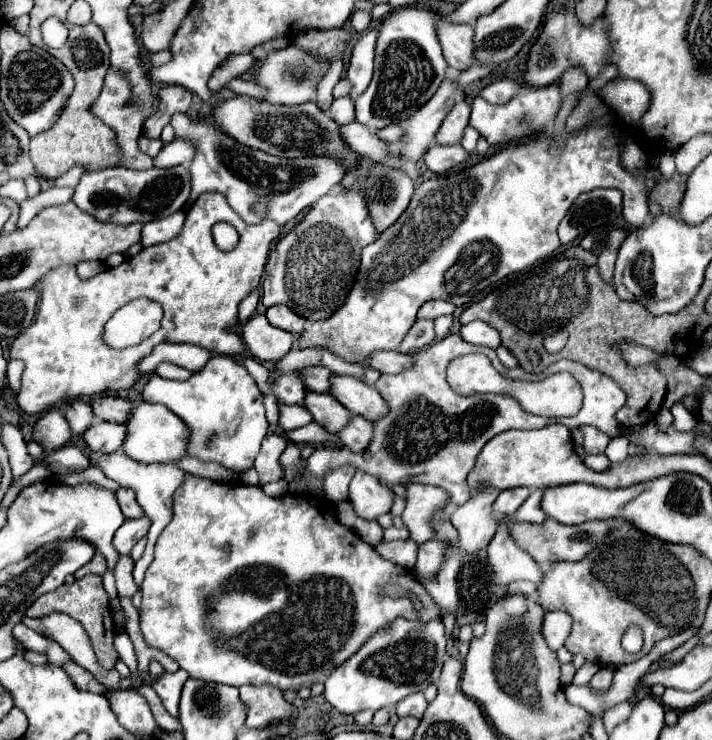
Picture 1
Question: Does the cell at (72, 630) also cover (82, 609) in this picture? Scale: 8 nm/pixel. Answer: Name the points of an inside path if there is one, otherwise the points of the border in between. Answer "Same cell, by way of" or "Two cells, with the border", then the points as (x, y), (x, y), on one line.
Two cells, with the border (26, 617), (42, 618), (55, 612), (68, 614), (71, 618), (78, 620), (89, 633), (99, 664), (107, 670), (114, 669)

